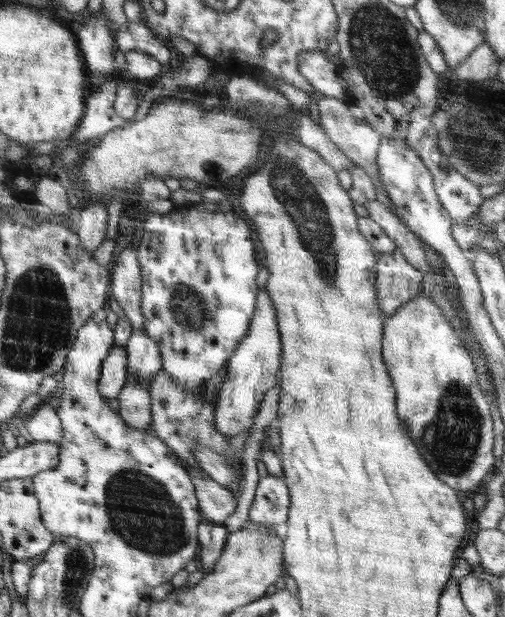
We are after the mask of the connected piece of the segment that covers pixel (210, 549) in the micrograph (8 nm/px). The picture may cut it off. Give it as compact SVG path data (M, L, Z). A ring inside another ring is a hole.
M198 514L197 537L200 550L198 559L204 575L208 575L216 564L218 557L225 546L228 538L228 529L224 523L214 522L202 514Z

